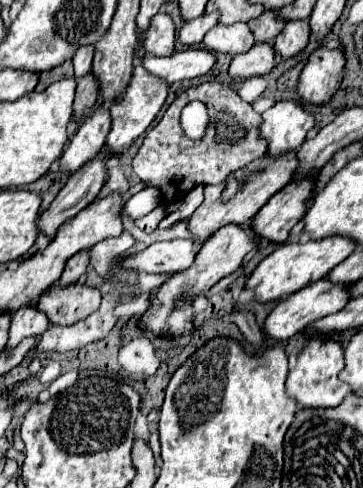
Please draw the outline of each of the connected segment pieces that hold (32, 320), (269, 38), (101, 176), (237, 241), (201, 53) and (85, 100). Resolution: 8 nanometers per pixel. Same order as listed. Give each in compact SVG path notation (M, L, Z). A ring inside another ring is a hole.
M26 306L18 312L12 314L12 324L8 330L8 344L4 352L14 350L24 338L40 338L40 334L44 334L44 330L48 328L48 318L44 318L46 314L42 314L36 306Z
M266 10L260 18L254 18L252 22L248 22L248 26L250 26L250 30L256 38L256 44L260 44L260 42L270 42L272 44L274 38L282 32L284 22L280 22L276 18L276 12Z
M102 150L94 160L84 164L84 168L80 168L68 178L66 186L54 198L50 208L40 216L38 222L40 230L46 232L50 238L54 238L62 222L76 216L80 210L84 210L88 204L94 202L104 180L106 180L106 158Z
M228 224L220 228L214 236L210 236L200 252L196 254L196 262L182 272L166 276L166 280L152 292L148 310L138 318L138 326L144 332L156 334L156 336L182 336L194 332L194 300L208 292L220 278L232 274L242 264L244 256L252 250L256 250L256 234L248 226L236 226Z
M202 48L176 50L170 56L148 56L146 54L142 58L142 66L150 74L156 74L158 78L164 78L168 84L202 76L214 66L214 62L216 62L214 54L206 52Z
M86 74L82 78L76 78L76 100L74 100L74 120L80 120L82 114L92 108L98 102L98 82L92 78L92 74Z

